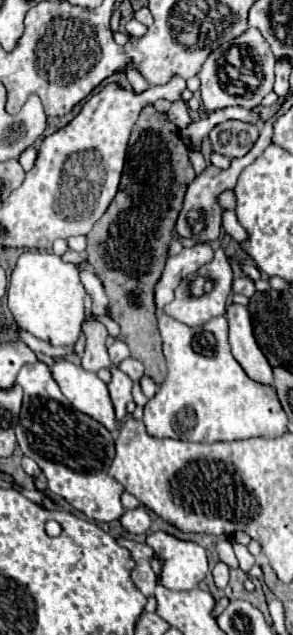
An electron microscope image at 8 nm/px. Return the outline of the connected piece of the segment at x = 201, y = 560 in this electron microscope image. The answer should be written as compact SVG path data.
M165 531L149 533L147 545L163 559L161 583L171 591L195 589L207 575L207 551L193 541L183 541Z

